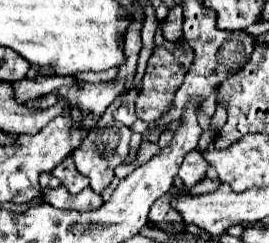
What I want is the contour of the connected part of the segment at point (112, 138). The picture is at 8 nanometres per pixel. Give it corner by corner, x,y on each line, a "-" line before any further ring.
125,93
119,95
119,99
117,99
109,109
105,109
105,113
101,115
101,119
95,123
95,127
93,127
93,129
87,133
87,137
83,139
81,147
79,147
77,151
73,151
73,155
71,155
73,161
75,161
77,171
83,173
83,175
89,179
89,187
91,187
95,193
101,193
101,191
113,181
113,177
115,177
115,173
113,173
115,167
117,167
119,163
123,163
123,159
125,159
127,153
129,153
131,129
113,119
113,111
119,107
119,103
121,103
123,97
125,97

